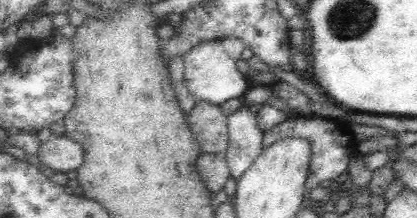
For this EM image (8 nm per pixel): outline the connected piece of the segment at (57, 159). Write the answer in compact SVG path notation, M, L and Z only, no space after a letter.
M53 136L41 141L35 151L38 163L52 169L53 173L74 171L81 163L83 151L80 144L64 136Z

